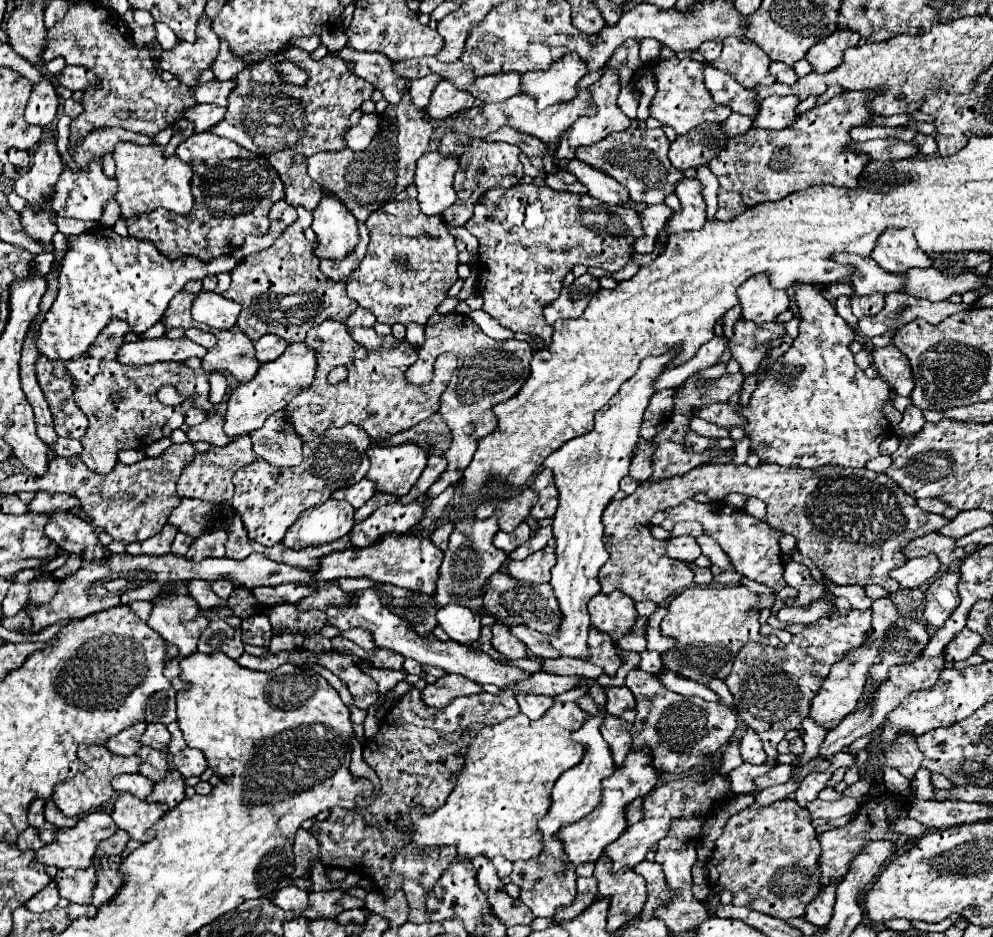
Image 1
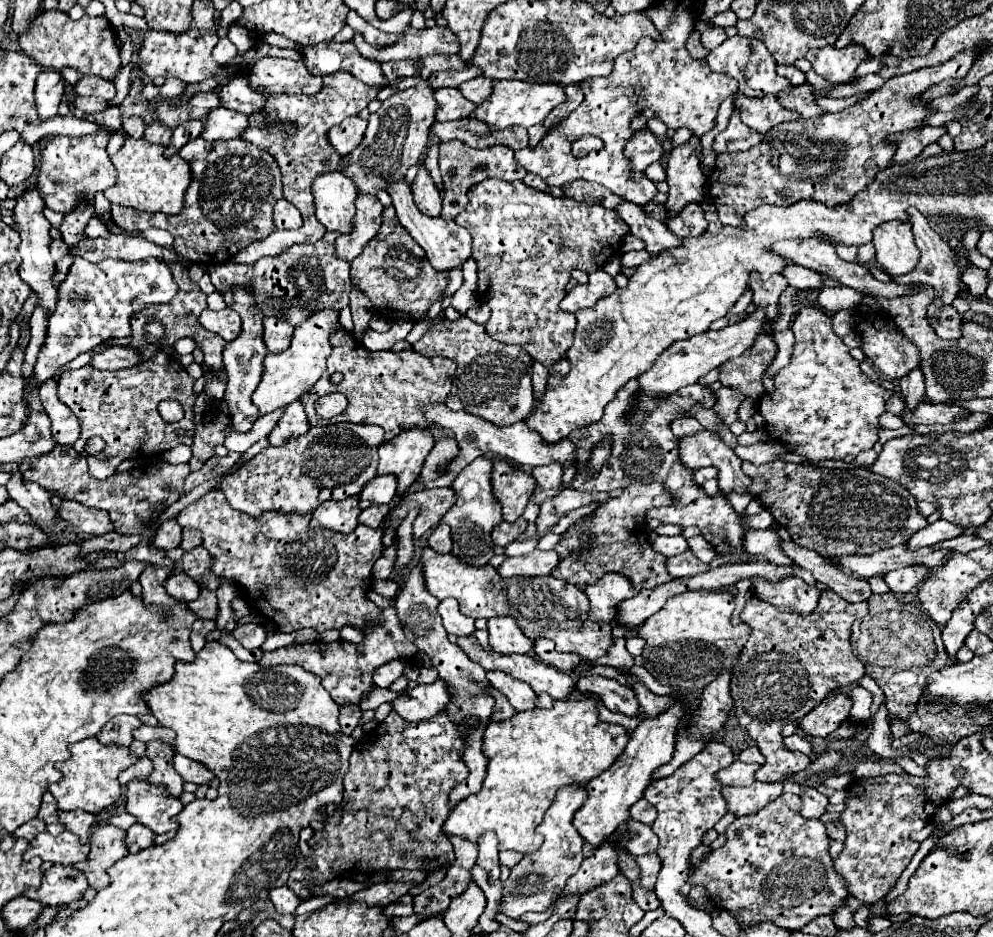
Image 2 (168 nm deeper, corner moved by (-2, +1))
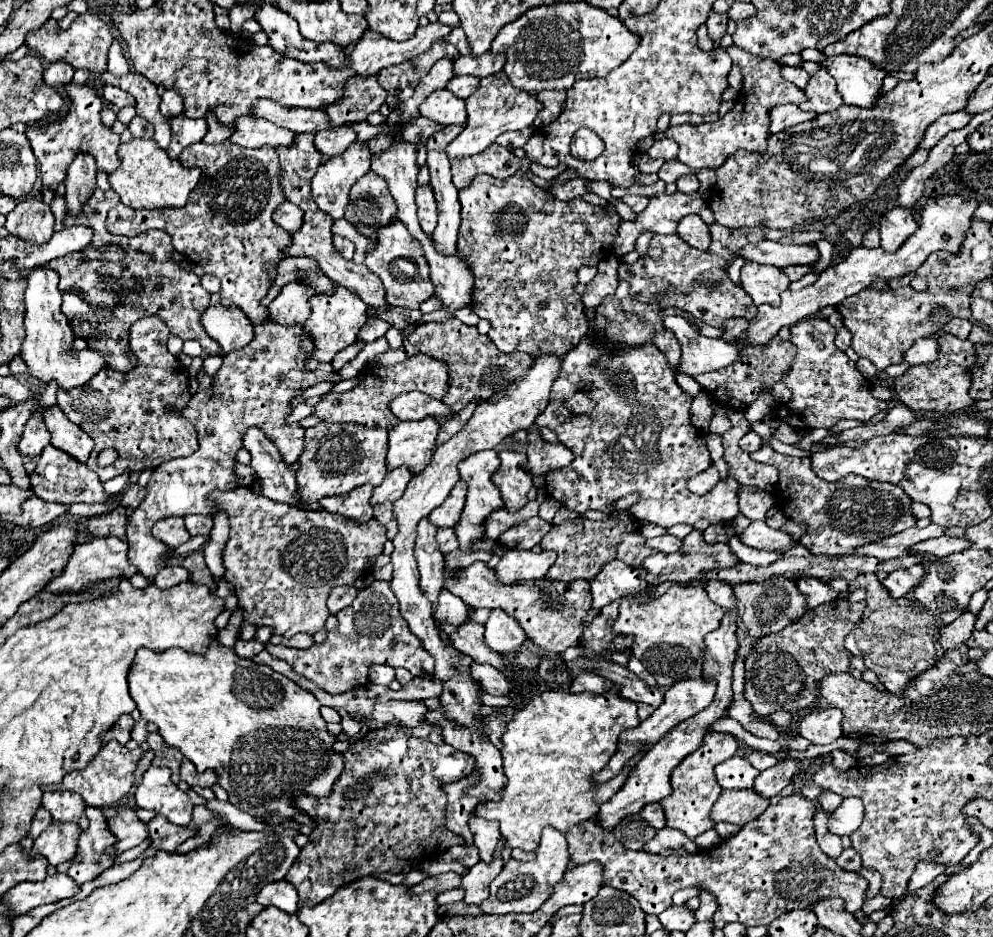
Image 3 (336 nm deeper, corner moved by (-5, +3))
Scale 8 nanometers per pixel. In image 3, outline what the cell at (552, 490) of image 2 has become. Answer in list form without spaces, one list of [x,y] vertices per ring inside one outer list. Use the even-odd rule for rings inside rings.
[[[529,427],[529,443],[527,443],[527,467],[533,475],[545,475],[551,469],[569,465],[573,461],[573,453],[561,443],[549,443],[541,437],[539,429]]]

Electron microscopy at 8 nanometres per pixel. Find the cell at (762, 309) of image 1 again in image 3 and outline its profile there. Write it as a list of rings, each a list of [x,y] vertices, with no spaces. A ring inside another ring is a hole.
[[[745,263],[741,269],[741,285],[753,299],[753,305],[777,305],[781,293],[789,287],[787,275],[777,267],[761,267],[757,263]]]

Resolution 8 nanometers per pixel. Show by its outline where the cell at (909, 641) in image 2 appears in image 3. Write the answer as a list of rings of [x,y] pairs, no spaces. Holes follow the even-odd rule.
[[[857,575],[857,579],[853,579],[853,589],[865,589],[867,607],[861,621],[847,635],[845,647],[853,655],[863,655],[865,667],[879,677],[883,687],[901,697],[903,687],[907,687],[911,679],[915,679],[919,673],[927,671],[941,659],[943,649],[937,643],[941,619],[923,609],[923,605],[915,599],[893,599],[891,595],[887,595],[875,575]]]

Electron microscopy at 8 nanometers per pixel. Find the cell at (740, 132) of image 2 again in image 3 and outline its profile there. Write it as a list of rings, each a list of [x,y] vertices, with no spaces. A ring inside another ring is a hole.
[[[735,45],[729,47],[727,53],[731,55],[733,63],[737,63],[741,67],[741,73],[743,73],[743,113],[745,115],[741,115],[741,91],[739,91],[733,111],[723,115],[719,121],[703,123],[703,125],[685,123],[685,125],[667,129],[667,137],[677,139],[677,143],[679,143],[679,161],[683,161],[685,165],[689,165],[695,171],[719,169],[721,163],[725,163],[725,159],[729,155],[733,155],[733,151],[741,151],[741,149],[765,151],[767,137],[769,137],[769,111],[779,103],[801,105],[803,101],[807,101],[805,93],[799,87],[793,87],[793,83],[789,83],[781,77],[781,73],[779,73],[781,65],[777,61],[749,55],[747,51],[743,51]]]

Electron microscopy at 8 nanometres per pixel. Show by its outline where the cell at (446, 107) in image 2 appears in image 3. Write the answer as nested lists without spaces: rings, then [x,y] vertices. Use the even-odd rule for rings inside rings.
[[[439,89],[433,91],[421,103],[421,117],[427,117],[439,125],[453,125],[453,123],[465,123],[465,101],[457,99],[451,91]]]

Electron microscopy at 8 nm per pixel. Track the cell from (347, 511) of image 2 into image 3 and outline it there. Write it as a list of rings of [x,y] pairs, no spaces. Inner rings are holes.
[[[367,483],[367,485],[355,487],[353,491],[345,493],[345,495],[325,497],[319,503],[321,503],[321,507],[325,511],[351,517],[351,519],[355,519],[359,523],[367,523],[369,519],[373,519],[373,507],[369,503],[371,493],[373,493],[373,485]]]

